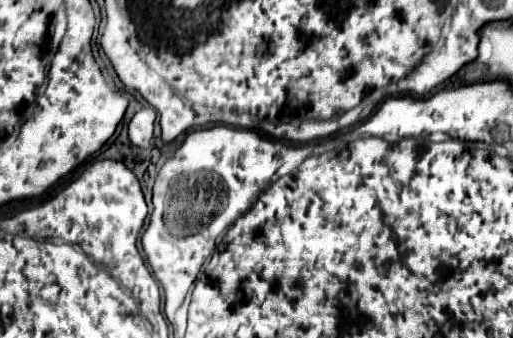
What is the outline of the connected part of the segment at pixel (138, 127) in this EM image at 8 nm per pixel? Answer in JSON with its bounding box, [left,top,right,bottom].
[129,107,155,149]

